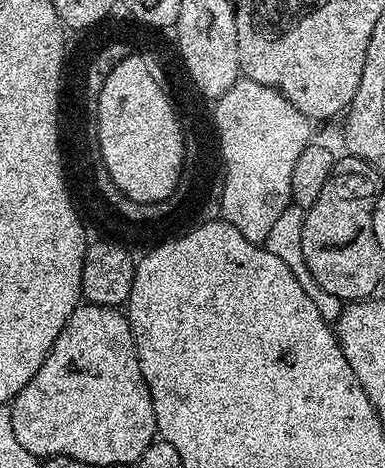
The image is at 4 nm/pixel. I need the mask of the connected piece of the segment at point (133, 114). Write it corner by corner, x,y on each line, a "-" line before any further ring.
121,59
113,67
104,96
95,113
94,132
97,134
104,167
113,183
125,196
139,204
157,204
161,194
175,185
179,162
179,130
163,93
155,86
156,78
149,75
142,62

